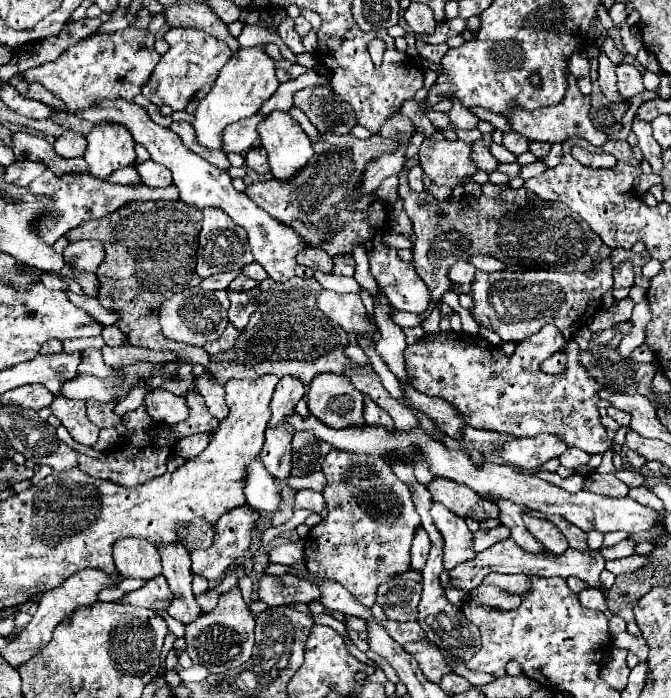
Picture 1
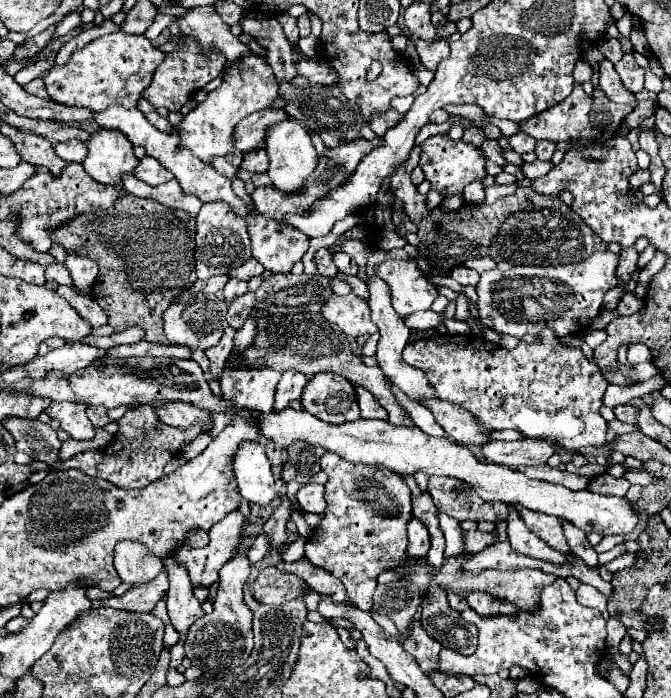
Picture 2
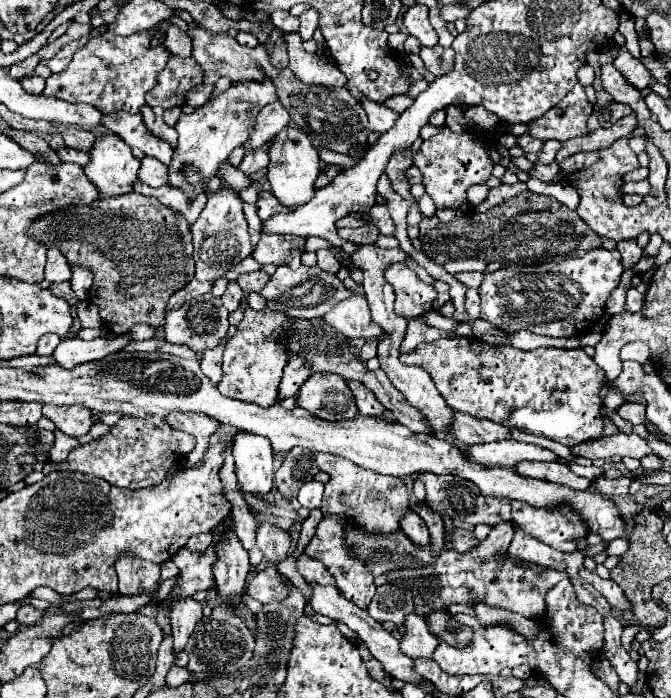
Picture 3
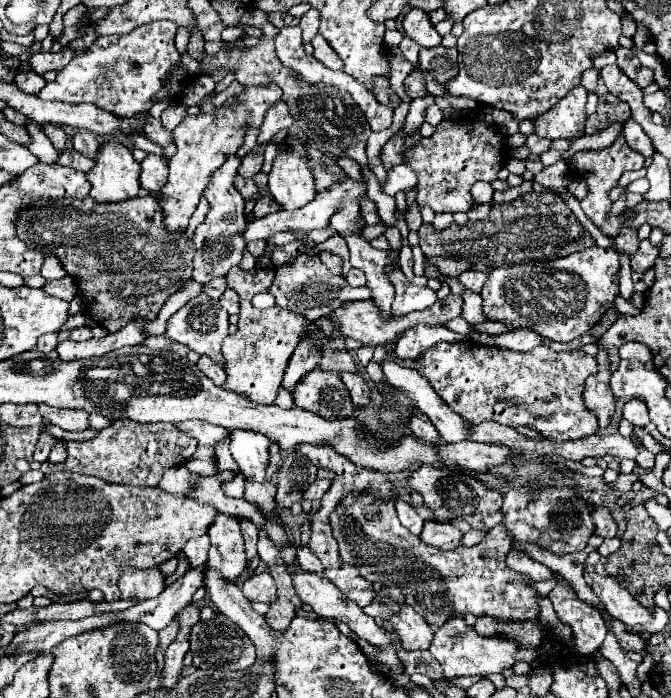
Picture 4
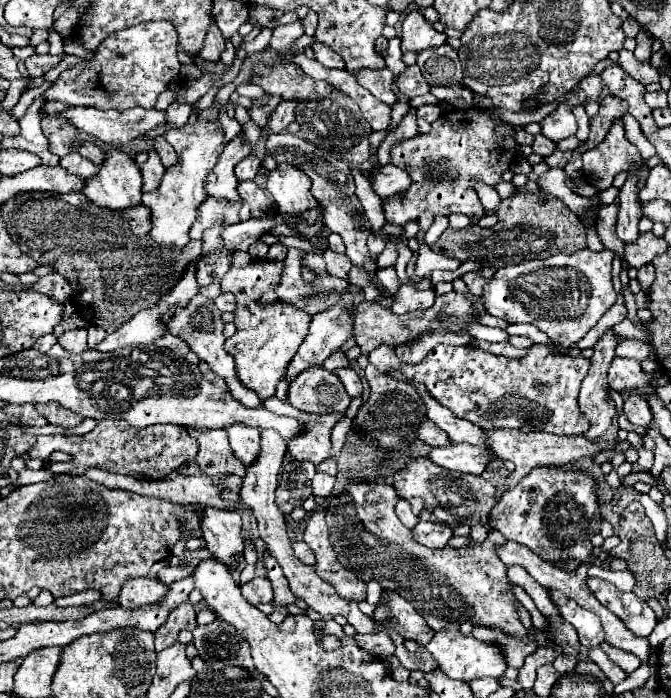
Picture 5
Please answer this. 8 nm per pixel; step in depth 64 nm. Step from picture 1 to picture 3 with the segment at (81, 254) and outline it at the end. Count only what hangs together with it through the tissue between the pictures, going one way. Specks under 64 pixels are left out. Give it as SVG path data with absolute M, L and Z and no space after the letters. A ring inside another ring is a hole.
M80 264L72 266L72 280L70 280L70 284L72 284L72 290L74 290L78 300L86 300L88 298L88 290L92 286L92 280L94 280L94 272L90 268L80 266Z

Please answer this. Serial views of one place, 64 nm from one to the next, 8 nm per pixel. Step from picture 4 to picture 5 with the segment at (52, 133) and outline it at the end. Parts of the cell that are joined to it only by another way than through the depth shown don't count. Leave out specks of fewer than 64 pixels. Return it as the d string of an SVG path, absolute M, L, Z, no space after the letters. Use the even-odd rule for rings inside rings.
M46 102L46 116L42 118L44 136L50 140L50 152L54 152L56 156L72 152L72 146L78 136L78 132L60 116L64 108L68 106L60 102Z

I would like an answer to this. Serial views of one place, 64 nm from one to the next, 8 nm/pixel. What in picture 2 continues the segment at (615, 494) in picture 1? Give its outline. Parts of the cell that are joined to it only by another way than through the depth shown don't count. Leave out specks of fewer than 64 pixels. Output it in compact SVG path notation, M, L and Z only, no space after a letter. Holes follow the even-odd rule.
M600 474L590 478L588 490L598 492L598 494L608 494L608 496L626 496L630 484L624 478L614 478L610 474Z

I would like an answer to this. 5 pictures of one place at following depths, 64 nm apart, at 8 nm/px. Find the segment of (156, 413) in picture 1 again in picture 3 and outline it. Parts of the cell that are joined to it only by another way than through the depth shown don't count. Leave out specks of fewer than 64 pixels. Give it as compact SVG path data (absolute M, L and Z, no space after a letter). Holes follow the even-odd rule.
M170 412L166 416L166 422L172 428L184 430L184 432L190 432L190 434L196 436L196 440L198 440L196 452L190 452L186 460L188 460L188 466L200 462L202 456L204 456L204 452L208 450L210 434L214 434L216 428L218 428L218 422L212 420L210 416L202 414L202 412Z

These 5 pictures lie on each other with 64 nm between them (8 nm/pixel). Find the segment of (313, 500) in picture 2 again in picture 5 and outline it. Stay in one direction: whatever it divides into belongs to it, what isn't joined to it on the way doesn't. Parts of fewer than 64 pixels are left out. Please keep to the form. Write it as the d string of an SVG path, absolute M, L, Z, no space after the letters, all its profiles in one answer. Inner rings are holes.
M316 474L314 476L314 484L312 484L312 496L322 496L328 498L328 494L332 494L334 488L334 478L328 474Z

